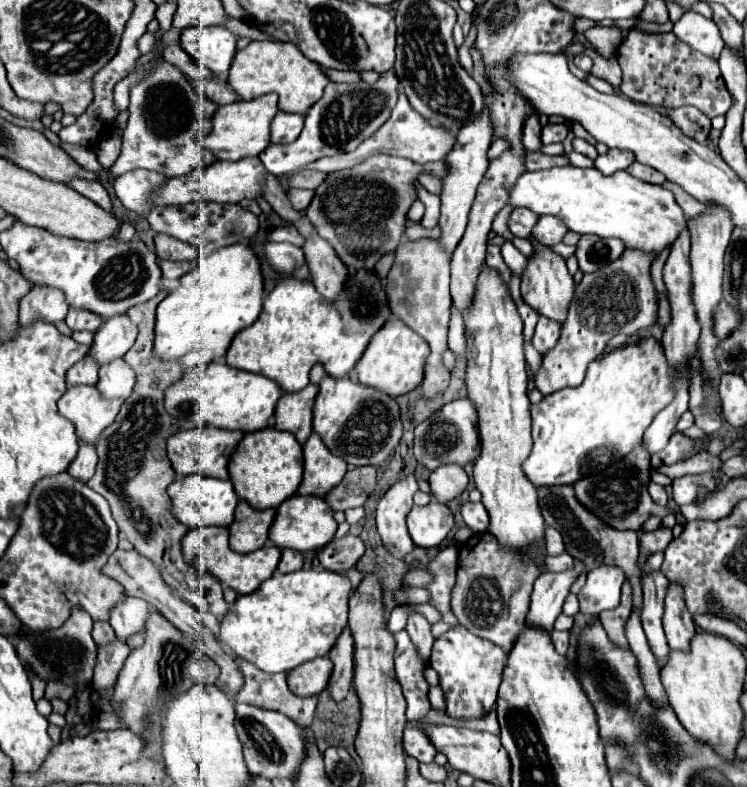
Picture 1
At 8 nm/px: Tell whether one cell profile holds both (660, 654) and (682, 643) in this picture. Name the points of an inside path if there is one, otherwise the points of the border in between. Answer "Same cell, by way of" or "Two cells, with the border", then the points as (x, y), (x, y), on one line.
Two cells, with the border (669, 581), (667, 587), (667, 594), (665, 595), (664, 615), (662, 618), (662, 624), (670, 649)

